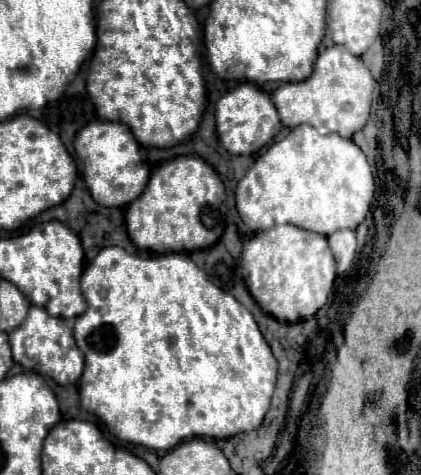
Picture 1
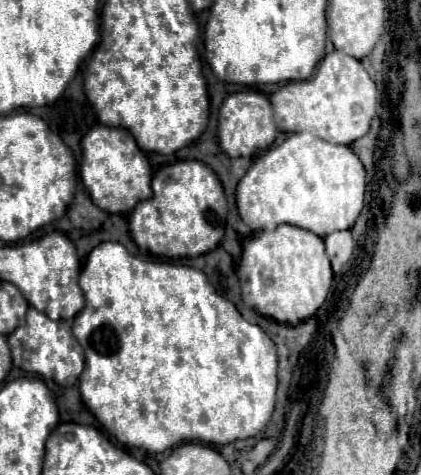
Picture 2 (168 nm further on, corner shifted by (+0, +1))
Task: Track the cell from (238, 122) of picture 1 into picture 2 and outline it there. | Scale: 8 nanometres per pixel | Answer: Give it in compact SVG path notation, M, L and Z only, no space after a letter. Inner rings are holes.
M248 90L248 92L236 92L230 94L222 108L220 108L220 120L218 120L218 142L222 150L232 156L256 156L264 150L270 148L270 144L276 138L276 122L274 122L274 112L272 104L268 98L260 92Z

